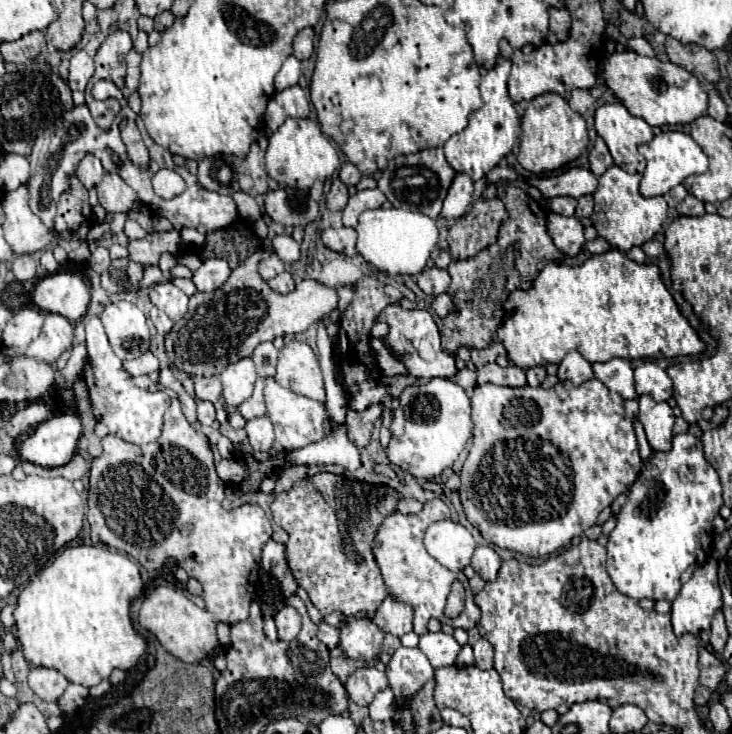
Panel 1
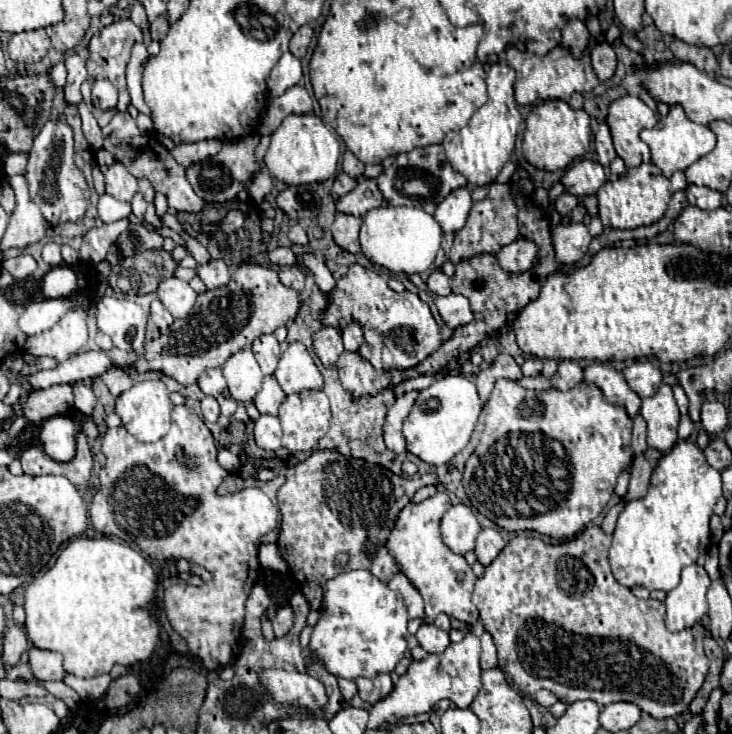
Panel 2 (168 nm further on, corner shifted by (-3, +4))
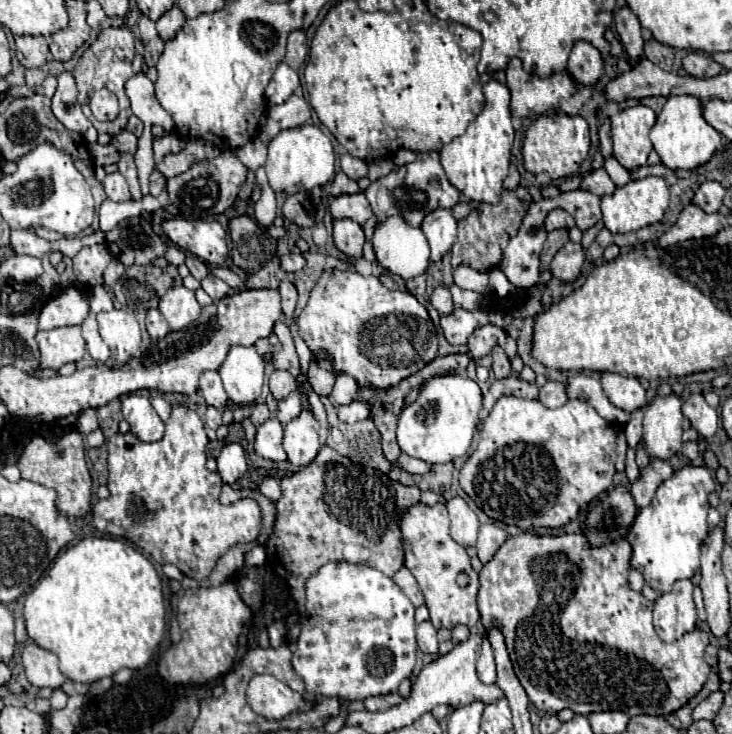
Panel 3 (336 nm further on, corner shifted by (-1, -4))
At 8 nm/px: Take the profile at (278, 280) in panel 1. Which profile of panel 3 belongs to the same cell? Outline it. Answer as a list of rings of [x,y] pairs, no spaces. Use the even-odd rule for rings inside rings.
[[[283,279],[281,285],[279,285],[279,293],[281,293],[283,313],[287,317],[291,317],[293,311],[295,311],[295,305],[297,305],[297,289],[295,289],[295,285],[289,279]]]

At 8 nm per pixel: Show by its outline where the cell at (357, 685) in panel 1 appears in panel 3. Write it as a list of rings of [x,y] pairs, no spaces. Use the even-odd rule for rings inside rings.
[[[387,693],[387,695],[377,695],[377,697],[367,697],[363,703],[367,711],[383,711],[393,705],[399,705],[401,699],[403,697],[399,693]]]

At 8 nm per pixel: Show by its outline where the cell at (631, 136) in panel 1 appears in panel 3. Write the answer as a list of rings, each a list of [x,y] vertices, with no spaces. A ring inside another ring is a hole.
[[[635,105],[611,117],[613,157],[629,171],[643,167],[653,149],[649,131],[655,125],[655,113],[645,105]]]

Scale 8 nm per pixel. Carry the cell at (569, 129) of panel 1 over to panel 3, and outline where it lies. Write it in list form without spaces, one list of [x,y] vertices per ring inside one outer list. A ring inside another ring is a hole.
[[[565,113],[541,115],[529,125],[529,129],[525,133],[525,141],[523,141],[525,169],[533,175],[545,171],[545,173],[549,173],[551,179],[563,179],[563,177],[569,177],[579,171],[581,163],[587,159],[590,148],[589,125],[581,115],[577,115],[577,117],[569,117]]]

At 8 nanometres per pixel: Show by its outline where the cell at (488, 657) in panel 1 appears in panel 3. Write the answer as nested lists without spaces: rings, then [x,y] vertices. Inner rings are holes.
[[[483,637],[483,647],[481,647],[481,655],[477,659],[477,675],[483,683],[495,683],[497,679],[497,671],[495,671],[495,657],[491,653],[491,643],[487,641],[487,637]]]

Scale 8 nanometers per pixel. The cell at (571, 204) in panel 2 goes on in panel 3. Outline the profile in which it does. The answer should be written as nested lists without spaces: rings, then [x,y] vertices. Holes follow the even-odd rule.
[[[553,209],[553,211],[547,215],[547,219],[545,219],[545,229],[547,229],[547,231],[561,229],[561,227],[571,229],[573,225],[575,225],[573,217],[571,217],[567,211],[563,211],[563,209]]]

